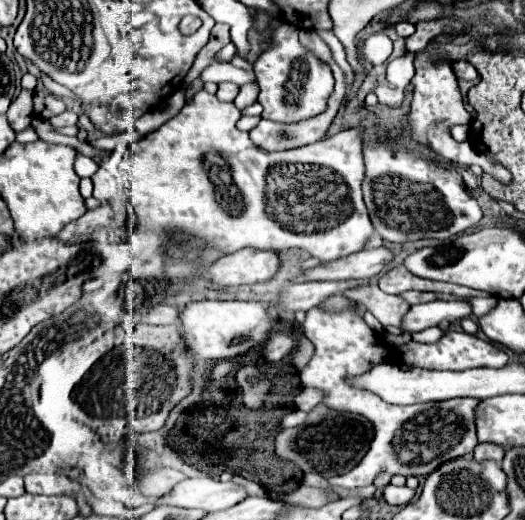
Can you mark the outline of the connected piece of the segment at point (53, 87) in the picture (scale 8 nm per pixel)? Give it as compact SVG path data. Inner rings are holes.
M41 73L41 80L50 93L60 97L69 97L75 103L79 103L78 98L69 89L58 84L57 82L54 82L54 80L52 80L49 76L46 76L46 74Z

